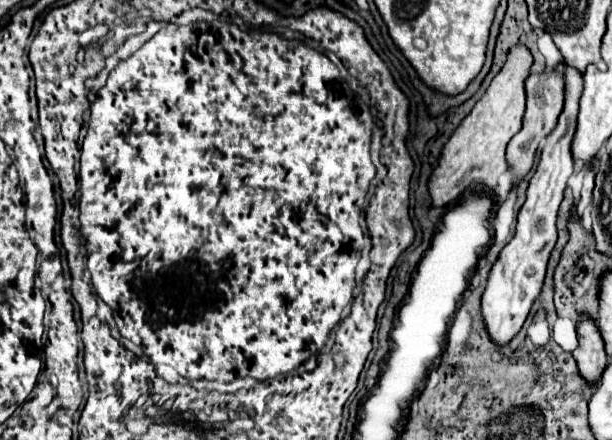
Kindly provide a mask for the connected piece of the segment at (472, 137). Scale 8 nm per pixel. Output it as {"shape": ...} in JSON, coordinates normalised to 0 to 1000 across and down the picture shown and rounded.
{"shape":[[[845,100],[832,114],[828,141],[819,164],[806,177],[802,195],[789,223],[773,241],[770,259],[743,291],[737,314],[727,323],[717,355],[714,382],[701,400],[701,445],[704,473],[724,468],[724,441],[734,436],[763,436],[783,427],[809,427],[812,405],[828,386],[825,336],[832,318],[851,295],[851,273],[858,255],[858,177],[871,145],[871,123],[861,105]]]}

